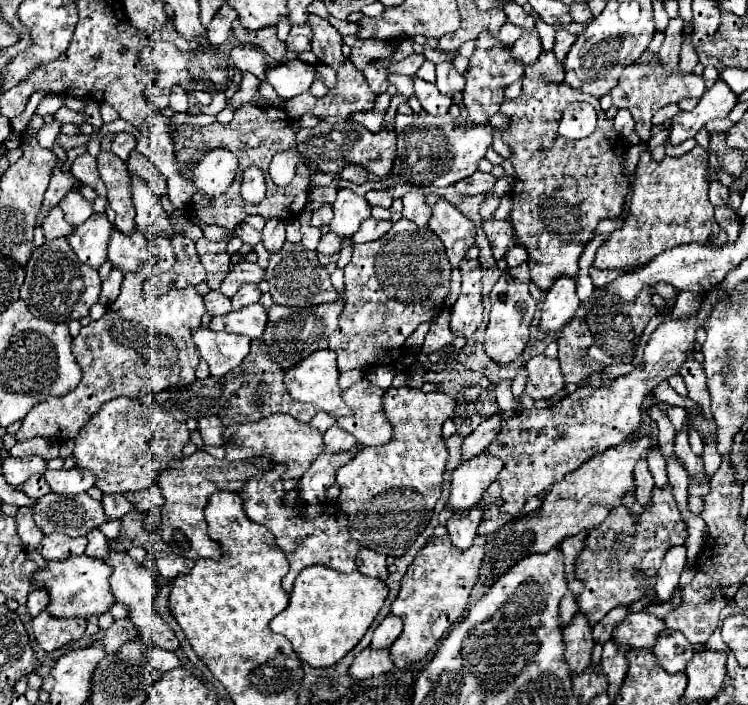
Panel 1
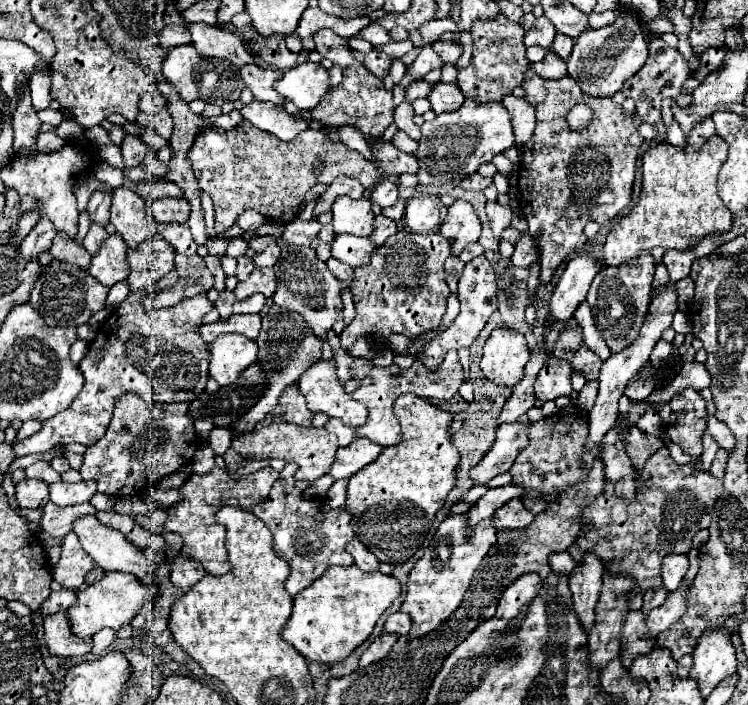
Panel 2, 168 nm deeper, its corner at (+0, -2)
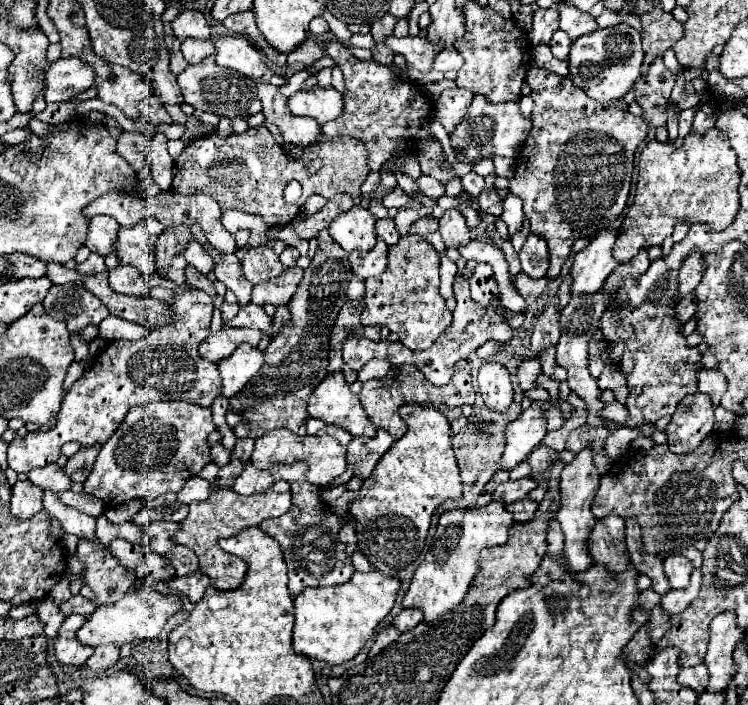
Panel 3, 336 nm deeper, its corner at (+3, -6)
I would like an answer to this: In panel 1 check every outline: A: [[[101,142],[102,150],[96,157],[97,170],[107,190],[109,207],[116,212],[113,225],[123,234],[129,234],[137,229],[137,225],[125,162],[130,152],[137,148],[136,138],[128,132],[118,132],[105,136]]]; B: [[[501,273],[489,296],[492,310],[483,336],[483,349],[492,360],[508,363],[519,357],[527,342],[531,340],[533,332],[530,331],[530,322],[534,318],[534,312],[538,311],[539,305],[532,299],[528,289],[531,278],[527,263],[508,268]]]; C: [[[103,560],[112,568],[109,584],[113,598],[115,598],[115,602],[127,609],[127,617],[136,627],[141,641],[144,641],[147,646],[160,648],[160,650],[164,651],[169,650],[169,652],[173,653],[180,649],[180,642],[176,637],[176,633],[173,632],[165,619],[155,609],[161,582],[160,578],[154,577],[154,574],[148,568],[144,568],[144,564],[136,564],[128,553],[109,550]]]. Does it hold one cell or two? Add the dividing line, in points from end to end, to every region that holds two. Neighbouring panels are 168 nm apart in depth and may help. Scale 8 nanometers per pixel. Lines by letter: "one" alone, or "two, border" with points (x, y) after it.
A: two, border (113, 135), (110, 149), (124, 163)
B: one
C: one

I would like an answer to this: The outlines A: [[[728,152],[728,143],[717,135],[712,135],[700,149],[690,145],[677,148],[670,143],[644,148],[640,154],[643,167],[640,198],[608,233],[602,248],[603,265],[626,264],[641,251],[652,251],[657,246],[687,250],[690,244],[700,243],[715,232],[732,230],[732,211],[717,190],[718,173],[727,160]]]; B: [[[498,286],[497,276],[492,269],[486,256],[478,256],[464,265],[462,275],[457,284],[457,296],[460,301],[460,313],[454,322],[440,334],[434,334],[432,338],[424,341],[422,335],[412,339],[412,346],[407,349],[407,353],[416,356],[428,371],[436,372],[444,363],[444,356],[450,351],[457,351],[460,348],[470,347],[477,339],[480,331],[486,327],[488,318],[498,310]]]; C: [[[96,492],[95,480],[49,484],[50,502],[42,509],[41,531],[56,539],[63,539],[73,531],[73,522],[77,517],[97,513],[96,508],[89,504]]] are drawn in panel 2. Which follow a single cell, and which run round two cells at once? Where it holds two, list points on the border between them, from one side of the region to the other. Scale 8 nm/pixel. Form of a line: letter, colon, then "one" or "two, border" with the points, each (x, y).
A: one
B: one
C: two, border (50, 501), (61, 506), (88, 503)

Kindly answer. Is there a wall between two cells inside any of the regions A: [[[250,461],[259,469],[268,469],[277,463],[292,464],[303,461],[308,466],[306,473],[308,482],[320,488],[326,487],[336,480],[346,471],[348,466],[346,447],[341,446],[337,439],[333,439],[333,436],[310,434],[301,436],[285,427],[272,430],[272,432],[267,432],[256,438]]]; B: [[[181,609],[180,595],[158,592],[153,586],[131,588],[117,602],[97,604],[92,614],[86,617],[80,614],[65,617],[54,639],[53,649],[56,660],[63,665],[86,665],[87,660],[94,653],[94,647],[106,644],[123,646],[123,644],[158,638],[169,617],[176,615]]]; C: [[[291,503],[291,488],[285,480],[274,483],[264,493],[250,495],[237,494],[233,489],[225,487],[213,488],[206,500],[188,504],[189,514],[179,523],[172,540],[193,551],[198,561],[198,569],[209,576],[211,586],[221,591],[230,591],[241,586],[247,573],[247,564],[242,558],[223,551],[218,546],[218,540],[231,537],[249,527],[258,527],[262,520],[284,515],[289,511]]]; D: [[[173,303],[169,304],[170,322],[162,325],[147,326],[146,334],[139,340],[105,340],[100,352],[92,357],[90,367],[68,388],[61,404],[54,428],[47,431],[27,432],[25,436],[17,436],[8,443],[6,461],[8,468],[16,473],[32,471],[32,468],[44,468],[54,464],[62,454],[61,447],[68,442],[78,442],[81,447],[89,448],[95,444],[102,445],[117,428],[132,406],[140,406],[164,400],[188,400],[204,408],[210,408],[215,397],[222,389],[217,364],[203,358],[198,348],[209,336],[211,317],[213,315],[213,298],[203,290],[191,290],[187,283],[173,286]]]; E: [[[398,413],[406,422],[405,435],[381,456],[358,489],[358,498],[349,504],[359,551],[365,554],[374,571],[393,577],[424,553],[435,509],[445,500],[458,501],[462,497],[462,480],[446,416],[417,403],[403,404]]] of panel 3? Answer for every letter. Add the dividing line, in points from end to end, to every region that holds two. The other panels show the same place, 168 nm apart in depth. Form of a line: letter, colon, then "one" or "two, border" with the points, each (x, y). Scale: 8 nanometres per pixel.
A: one
B: two, border (86, 617), (75, 635), (81, 642), (93, 647)
C: one
D: one
E: one

